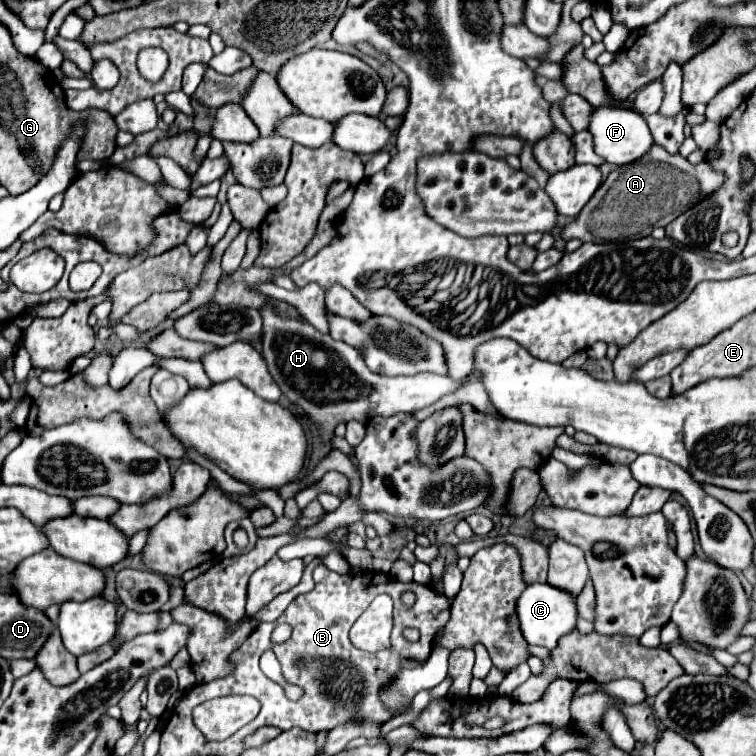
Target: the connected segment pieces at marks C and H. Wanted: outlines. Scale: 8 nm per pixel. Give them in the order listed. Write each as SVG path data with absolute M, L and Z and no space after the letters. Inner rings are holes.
M530 584L516 602L516 614L524 640L528 644L538 644L548 650L556 648L560 636L568 634L576 626L576 618L578 618L576 602L572 600L572 596L548 584Z
M270 302L260 306L262 314L262 358L268 364L268 372L272 374L274 382L280 386L282 394L296 406L304 410L304 414L314 422L314 426L320 432L322 442L330 442L336 426L340 422L366 422L372 416L394 416L400 412L414 412L420 408L430 406L438 398L442 398L448 392L456 392L462 382L454 382L450 376L436 376L436 374L416 374L416 376L380 376L368 370L362 356L348 344L336 342L330 338L330 334L318 332L312 324L300 320L300 318L286 318L274 310Z

